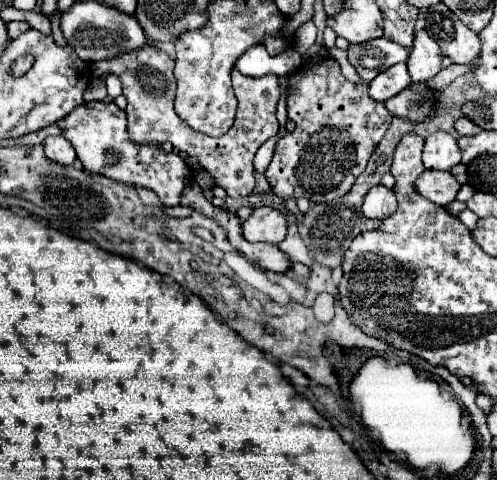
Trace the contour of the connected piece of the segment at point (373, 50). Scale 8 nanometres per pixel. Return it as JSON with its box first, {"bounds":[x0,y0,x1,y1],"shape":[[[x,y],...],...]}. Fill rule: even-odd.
{"bounds":[347,36,409,82],"shape":[[[381,36],[381,38],[375,38],[373,42],[349,46],[347,58],[351,66],[359,72],[363,82],[371,82],[377,74],[395,66],[397,62],[407,62],[409,48],[397,46],[395,42],[389,42],[387,38]]]}

